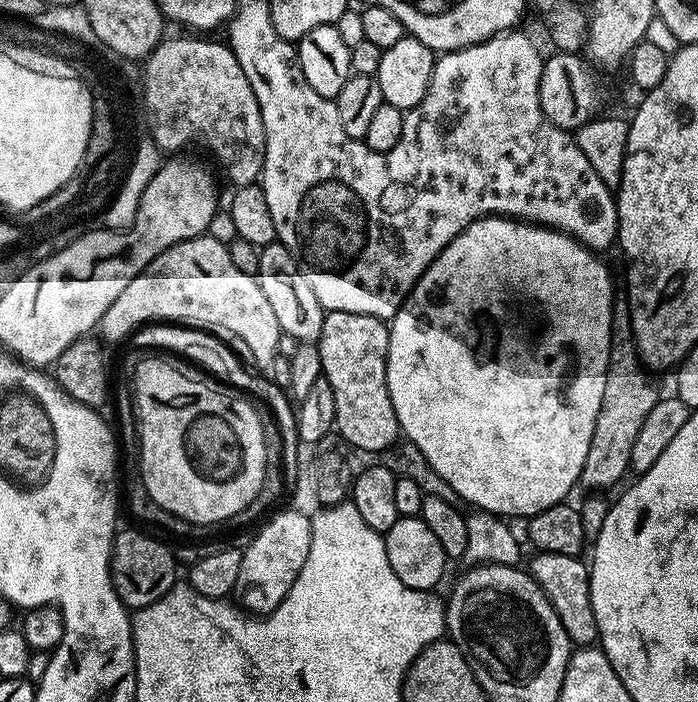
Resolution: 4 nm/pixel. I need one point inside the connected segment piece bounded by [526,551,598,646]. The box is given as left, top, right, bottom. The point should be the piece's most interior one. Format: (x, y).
(565, 580)

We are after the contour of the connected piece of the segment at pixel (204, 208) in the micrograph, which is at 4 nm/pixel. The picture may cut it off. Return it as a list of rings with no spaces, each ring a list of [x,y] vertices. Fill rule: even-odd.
[[[172,158],[156,173],[148,176],[148,185],[140,196],[140,208],[135,214],[131,228],[140,232],[140,244],[144,248],[132,248],[132,268],[143,272],[161,251],[172,248],[181,240],[193,240],[195,236],[209,231],[208,223],[216,212],[216,184],[204,168],[191,164],[188,160]]]

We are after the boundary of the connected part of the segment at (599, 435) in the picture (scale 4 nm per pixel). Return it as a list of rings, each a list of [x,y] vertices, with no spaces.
[[[617,339],[608,357],[606,390],[602,394],[602,406],[598,410],[590,450],[586,450],[586,462],[582,462],[578,481],[581,489],[583,487],[594,488],[590,490],[612,488],[624,475],[629,475],[634,438],[638,438],[638,430],[642,430],[642,422],[646,422],[646,414],[654,410],[657,402],[655,395],[648,396],[647,386],[640,381],[642,366],[638,361],[635,343],[625,340]]]

